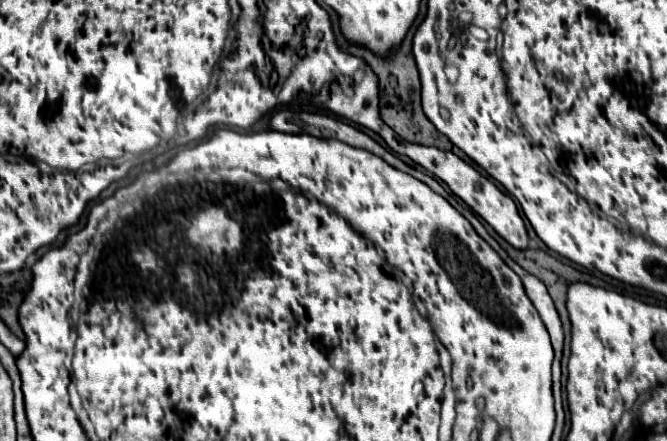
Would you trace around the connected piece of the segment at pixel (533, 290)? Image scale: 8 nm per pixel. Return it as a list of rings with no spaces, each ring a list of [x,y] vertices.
[[[516,265],[516,267],[512,267],[512,269],[520,275],[528,297],[532,299],[534,307],[538,309],[538,313],[540,313],[540,317],[542,317],[542,321],[544,321],[548,333],[550,333],[552,347],[558,349],[558,351],[562,351],[562,343],[564,343],[562,323],[560,323],[558,311],[556,311],[556,307],[554,307],[554,303],[552,303],[548,291],[546,291],[546,285],[544,285],[538,277],[534,277],[534,275],[530,275],[528,271],[524,271],[520,265]]]

